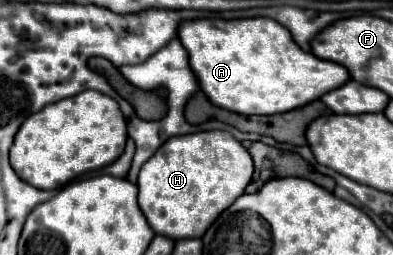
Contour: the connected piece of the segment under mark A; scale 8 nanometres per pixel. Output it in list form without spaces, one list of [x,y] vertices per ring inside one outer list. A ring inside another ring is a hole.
[[[253,17],[253,19],[195,19],[183,21],[177,33],[179,41],[189,53],[189,63],[201,91],[209,97],[209,101],[217,107],[243,113],[243,115],[275,115],[287,113],[299,107],[305,107],[317,99],[321,99],[327,91],[341,87],[349,75],[347,69],[339,63],[323,61],[313,53],[295,47],[291,33],[281,25],[267,17]]]

